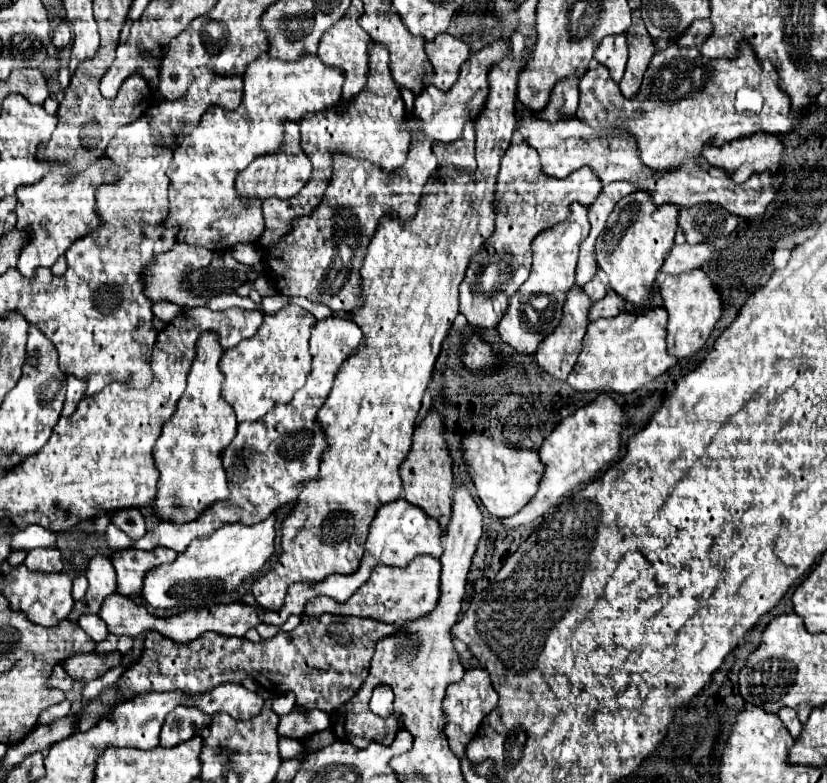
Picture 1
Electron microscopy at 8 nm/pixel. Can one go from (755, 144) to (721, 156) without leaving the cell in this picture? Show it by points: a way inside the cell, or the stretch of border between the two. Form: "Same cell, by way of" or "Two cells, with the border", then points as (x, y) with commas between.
Same cell, by way of (739, 157)

